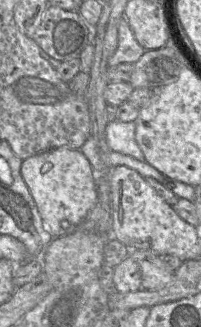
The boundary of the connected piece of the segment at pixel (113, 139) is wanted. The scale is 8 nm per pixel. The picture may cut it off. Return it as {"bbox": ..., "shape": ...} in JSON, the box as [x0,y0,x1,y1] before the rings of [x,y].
{"bbox":[105,122,144,161],"shape":[[[109,122],[106,126],[105,137],[110,150],[120,152],[144,161],[144,154],[135,138],[135,122]]]}

